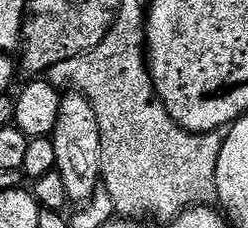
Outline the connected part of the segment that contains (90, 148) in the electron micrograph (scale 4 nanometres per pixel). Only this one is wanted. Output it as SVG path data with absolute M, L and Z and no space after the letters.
M74 89L68 90L59 100L59 112L57 113L57 125L55 134L50 136L53 145L53 153L57 153L55 170L58 171L61 181L65 181L65 193L72 204L82 205L90 202L101 183L99 170L101 169L101 129L97 125L97 113L93 113L93 105Z

